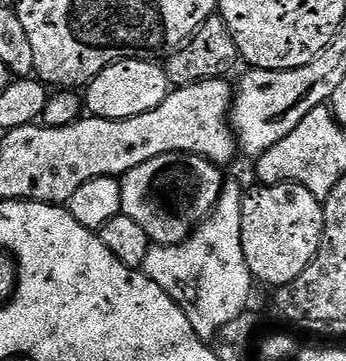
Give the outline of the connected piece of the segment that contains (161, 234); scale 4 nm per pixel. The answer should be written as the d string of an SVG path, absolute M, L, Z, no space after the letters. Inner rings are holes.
M174 151L173 153L165 153L161 157L153 157L153 161L145 161L145 165L137 165L137 169L129 169L129 173L122 176L122 214L133 217L133 221L137 221L137 225L141 225L141 229L145 229L152 244L161 247L177 245L188 239L200 223L211 218L223 192L225 182L225 176L219 171L222 171L220 164L210 163L208 159L200 155Z

